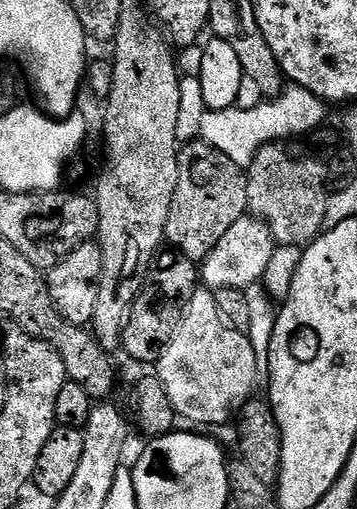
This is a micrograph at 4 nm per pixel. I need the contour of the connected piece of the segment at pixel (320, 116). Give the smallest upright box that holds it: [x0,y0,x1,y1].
[177,43,329,167]

